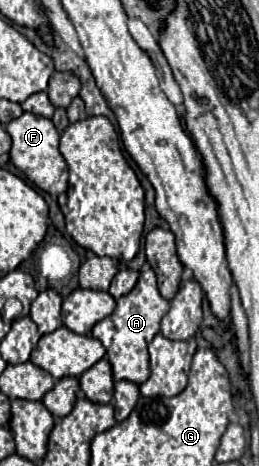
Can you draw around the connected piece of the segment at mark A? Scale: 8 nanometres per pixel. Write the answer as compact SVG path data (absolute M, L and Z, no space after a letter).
M147 267L141 271L135 289L123 295L121 299L117 299L117 309L113 311L113 315L99 321L93 327L92 336L103 343L115 381L131 381L135 385L147 381L149 377L147 345L159 333L159 321L167 311L169 311L169 303L159 295L155 273L151 267Z

